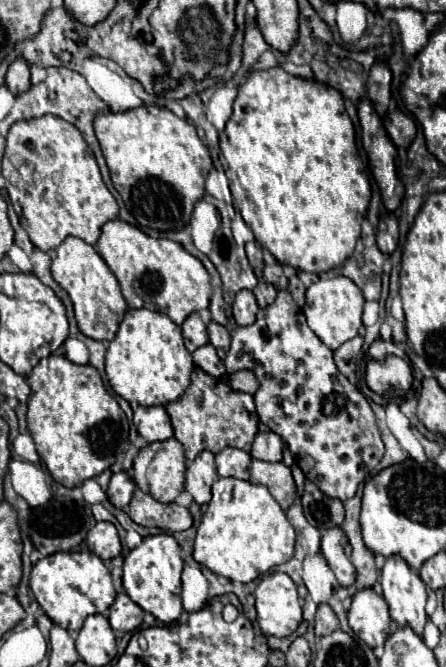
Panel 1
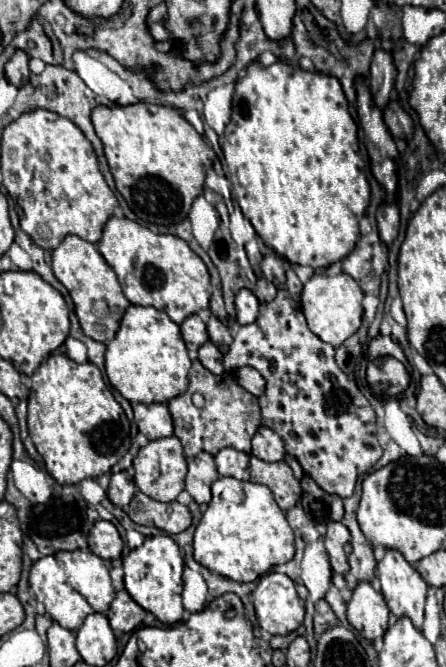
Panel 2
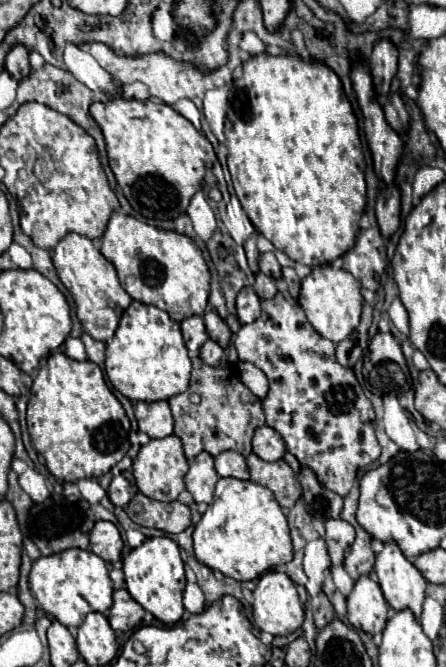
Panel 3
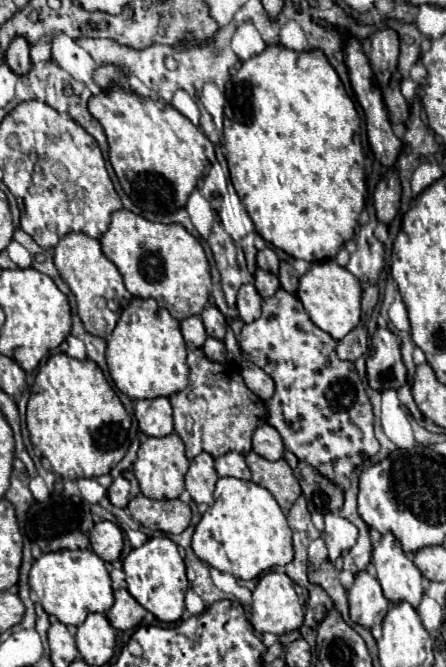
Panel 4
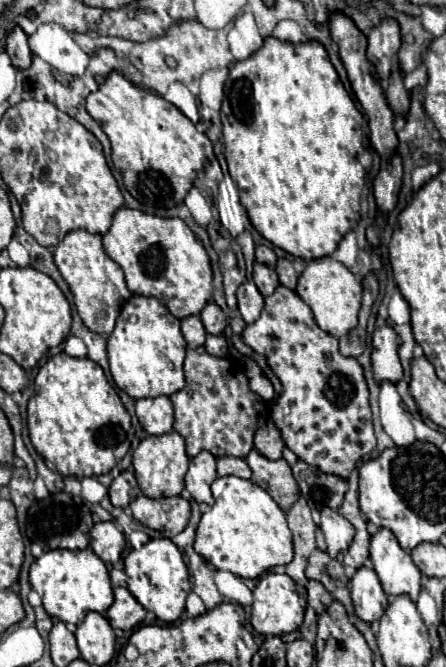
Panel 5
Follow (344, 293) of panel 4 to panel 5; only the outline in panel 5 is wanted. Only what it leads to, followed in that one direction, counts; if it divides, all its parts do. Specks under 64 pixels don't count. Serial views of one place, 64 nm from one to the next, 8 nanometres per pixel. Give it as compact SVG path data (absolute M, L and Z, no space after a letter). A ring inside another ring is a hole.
M332 256L312 260L306 266L306 270L298 278L296 294L310 306L316 324L336 338L346 336L358 324L362 284L346 266L342 266L338 260L332 260Z

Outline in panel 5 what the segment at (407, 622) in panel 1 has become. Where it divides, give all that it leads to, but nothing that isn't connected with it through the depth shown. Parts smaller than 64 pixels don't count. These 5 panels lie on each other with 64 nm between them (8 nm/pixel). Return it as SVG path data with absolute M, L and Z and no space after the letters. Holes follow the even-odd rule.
M380 528L370 540L370 560L388 596L408 594L412 602L418 600L422 574L412 562L410 554L400 548L396 536L388 528Z

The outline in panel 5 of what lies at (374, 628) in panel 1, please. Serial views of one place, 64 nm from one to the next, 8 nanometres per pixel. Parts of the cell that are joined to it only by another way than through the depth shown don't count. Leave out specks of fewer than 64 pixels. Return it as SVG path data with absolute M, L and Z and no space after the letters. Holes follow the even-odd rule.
M362 566L354 572L350 584L352 584L350 594L352 594L356 616L368 624L380 620L380 616L388 608L388 596L384 594L376 572Z

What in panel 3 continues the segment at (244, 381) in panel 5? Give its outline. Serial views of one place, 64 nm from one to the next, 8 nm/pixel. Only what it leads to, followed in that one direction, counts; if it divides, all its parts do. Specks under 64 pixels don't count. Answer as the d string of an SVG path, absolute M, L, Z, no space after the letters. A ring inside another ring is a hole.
M192 358L192 378L186 392L172 396L170 400L174 416L174 434L182 440L186 458L194 458L200 452L218 456L224 450L236 450L244 456L252 452L252 434L264 424L262 402L240 380L234 366L208 368L200 358ZM190 394L200 394L200 404L190 402Z

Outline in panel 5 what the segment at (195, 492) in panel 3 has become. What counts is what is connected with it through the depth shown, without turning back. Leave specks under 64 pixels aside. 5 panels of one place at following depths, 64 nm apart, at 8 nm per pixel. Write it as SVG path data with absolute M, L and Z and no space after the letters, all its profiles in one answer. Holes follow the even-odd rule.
M200 452L190 460L190 470L186 474L186 490L200 504L214 504L214 496L210 492L212 482L218 478L216 474L216 458L210 452Z

